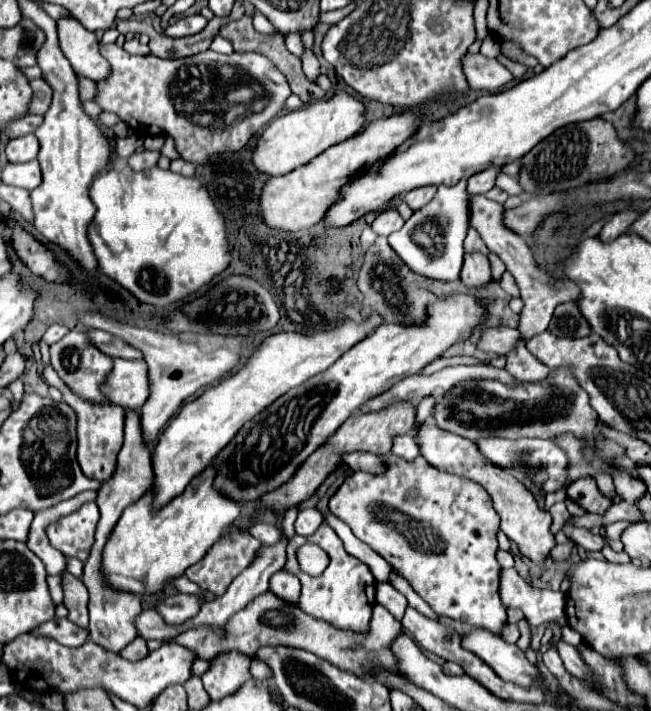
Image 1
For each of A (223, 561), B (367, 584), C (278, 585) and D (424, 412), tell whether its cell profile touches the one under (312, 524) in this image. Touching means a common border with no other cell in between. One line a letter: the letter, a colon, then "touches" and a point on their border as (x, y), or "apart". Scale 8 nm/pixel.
A: apart
B: touches (313, 533)
C: apart
D: apart

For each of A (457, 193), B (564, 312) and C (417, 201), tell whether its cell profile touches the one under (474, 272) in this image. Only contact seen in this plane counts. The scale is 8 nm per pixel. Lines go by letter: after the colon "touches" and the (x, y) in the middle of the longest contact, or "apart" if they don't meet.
A: touches (462, 265)
B: apart
C: apart

